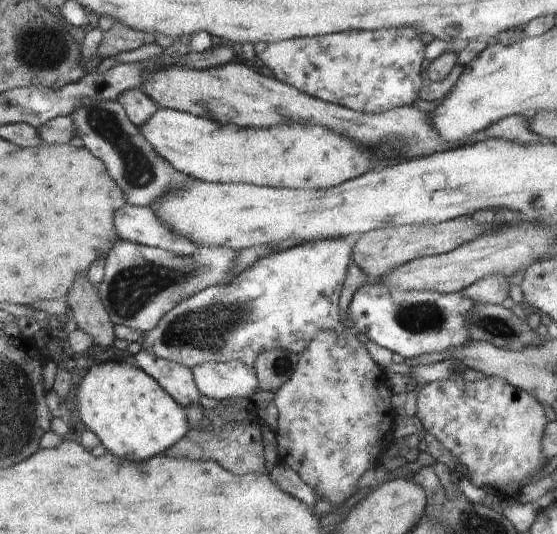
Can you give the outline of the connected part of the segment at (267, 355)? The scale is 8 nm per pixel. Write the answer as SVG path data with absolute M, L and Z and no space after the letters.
M282 348L263 351L253 369L259 381L258 389L276 393L290 379L298 360L298 355Z

